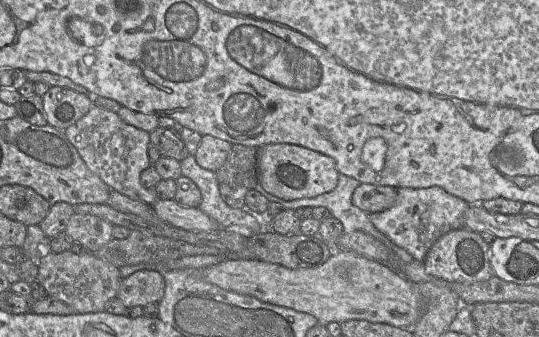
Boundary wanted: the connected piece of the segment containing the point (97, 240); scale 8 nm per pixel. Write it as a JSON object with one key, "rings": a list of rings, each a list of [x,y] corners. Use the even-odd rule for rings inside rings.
{"rings":[[[74,213],[65,231],[74,242],[82,244],[93,253],[113,239],[113,226],[97,216]]]}

